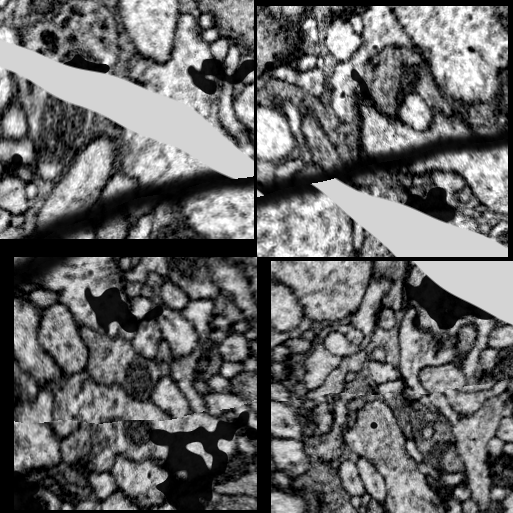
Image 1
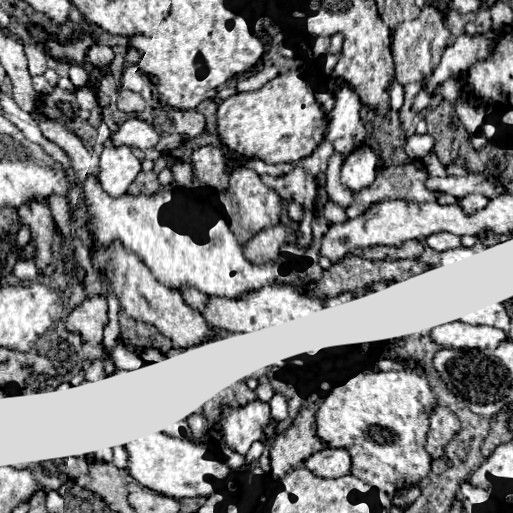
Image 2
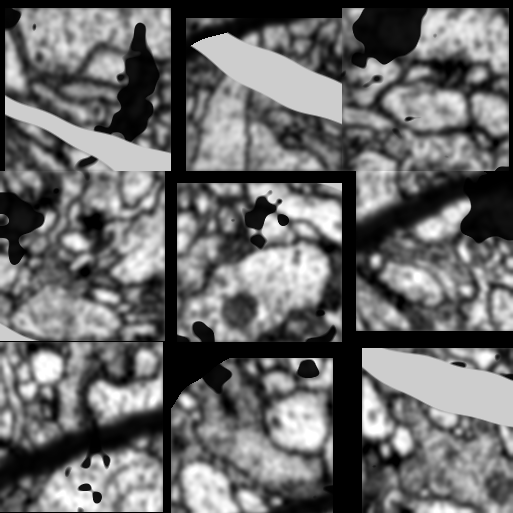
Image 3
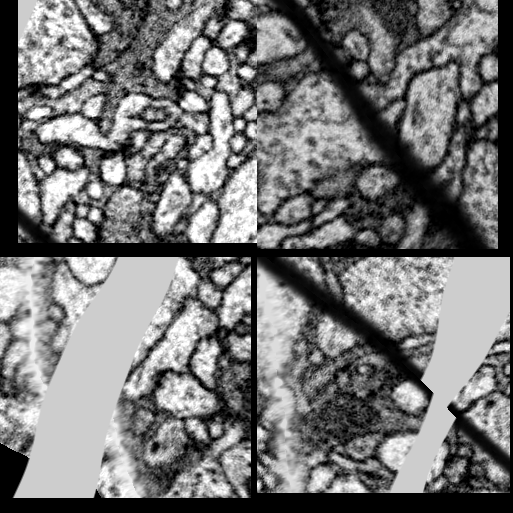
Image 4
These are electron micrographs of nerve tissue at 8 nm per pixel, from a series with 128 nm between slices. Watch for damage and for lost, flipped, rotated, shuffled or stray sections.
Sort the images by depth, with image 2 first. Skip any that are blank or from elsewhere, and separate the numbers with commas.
2, 3, 1, 4

